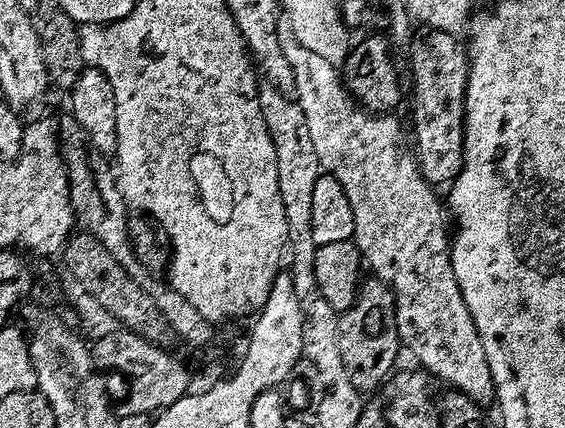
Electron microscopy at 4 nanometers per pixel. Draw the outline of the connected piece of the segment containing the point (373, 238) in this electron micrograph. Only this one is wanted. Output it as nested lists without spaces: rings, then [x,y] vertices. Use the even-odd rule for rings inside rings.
[[[286,21],[280,22],[278,33],[281,53],[293,69],[293,98],[299,104],[301,113],[305,113],[305,125],[309,125],[319,166],[337,180],[341,189],[345,189],[345,197],[349,197],[355,230],[353,242],[359,249],[362,262],[371,266],[370,274],[387,284],[395,296],[395,324],[400,344],[415,354],[419,362],[416,364],[428,376],[448,383],[448,388],[469,396],[474,403],[490,404],[495,398],[495,382],[493,373],[489,373],[489,361],[485,361],[485,349],[481,345],[477,325],[473,325],[473,317],[465,305],[465,297],[461,297],[457,277],[453,277],[449,219],[440,196],[439,199],[435,196],[436,188],[423,179],[416,156],[408,148],[408,152],[403,148],[399,140],[399,123],[394,119],[396,116],[372,113],[360,107],[352,99],[340,72],[339,75],[335,72],[336,64],[325,61],[325,57],[317,57],[317,53],[301,45]]]

